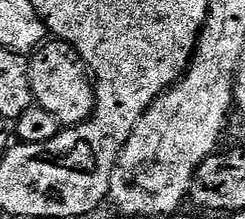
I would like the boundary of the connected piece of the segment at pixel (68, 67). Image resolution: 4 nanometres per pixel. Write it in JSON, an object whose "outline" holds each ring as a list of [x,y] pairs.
{"outline":[[[59,40],[45,41],[31,59],[32,96],[35,105],[50,112],[61,127],[81,126],[96,109],[96,87],[88,65],[70,44]]]}

